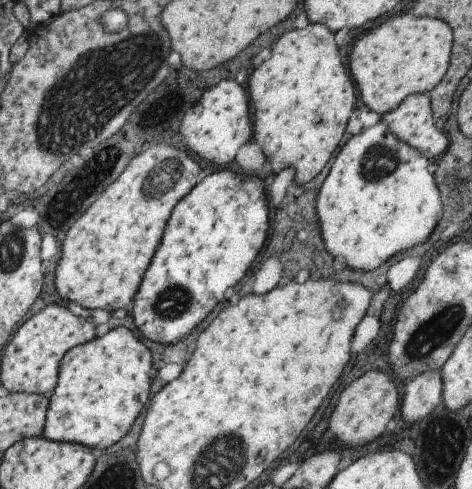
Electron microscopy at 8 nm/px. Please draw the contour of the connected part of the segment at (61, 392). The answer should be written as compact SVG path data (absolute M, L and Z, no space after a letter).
M116 327L114 329L109 329L105 336L97 338L97 340L93 338L91 342L86 342L69 349L60 360L55 379L55 386L49 394L48 407L45 411L44 427L42 430L43 438L49 441L55 441L56 443L77 443L91 449L95 454L97 451L103 450L103 448L107 448L107 446L111 446L111 444L115 444L121 436L125 436L125 432L131 428L131 424L135 422L137 415L143 413L143 404L145 404L145 402L147 403L149 385L152 382L149 374L151 371L150 366L151 354L149 353L149 350L147 350L137 338L133 338L133 334L126 328Z

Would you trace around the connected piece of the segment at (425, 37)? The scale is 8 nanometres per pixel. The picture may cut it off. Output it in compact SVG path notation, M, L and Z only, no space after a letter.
M411 12L365 32L353 44L349 56L349 72L357 84L361 102L367 110L382 115L397 108L407 95L427 94L447 70L452 41L452 30L446 22L415 17Z

